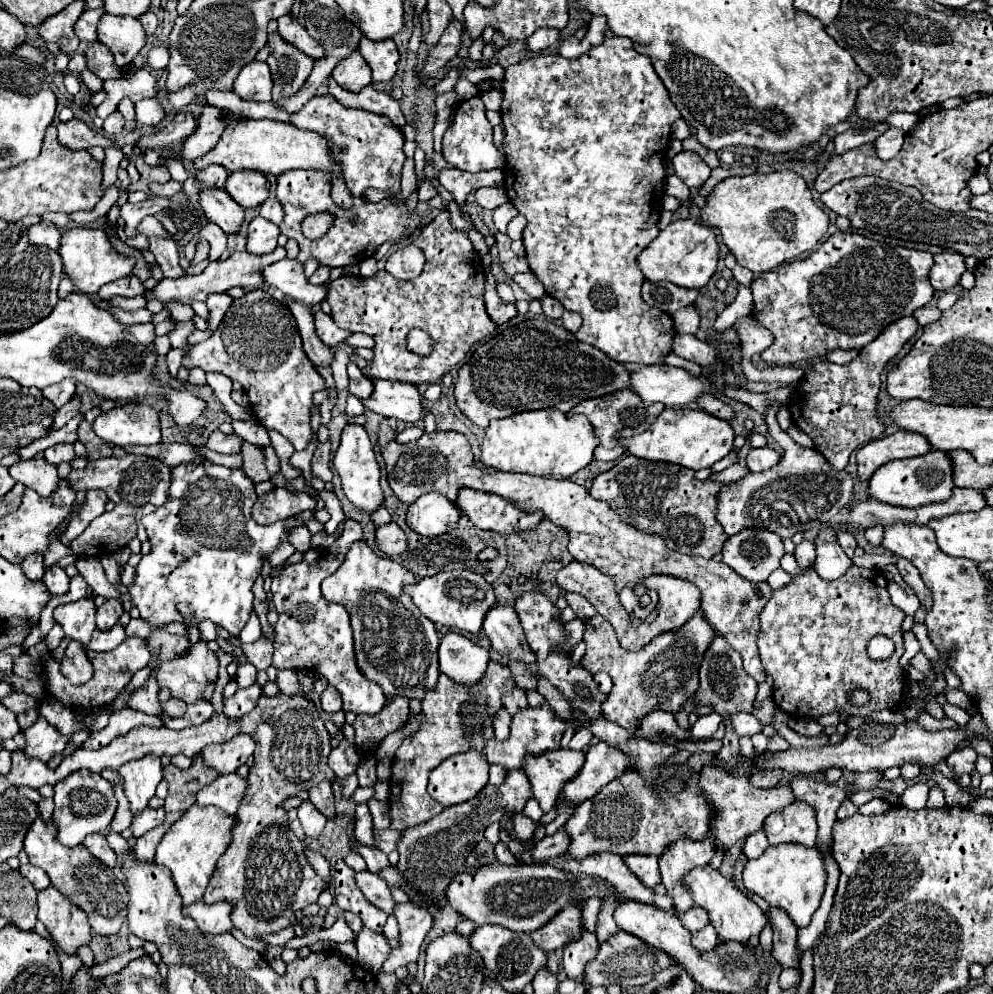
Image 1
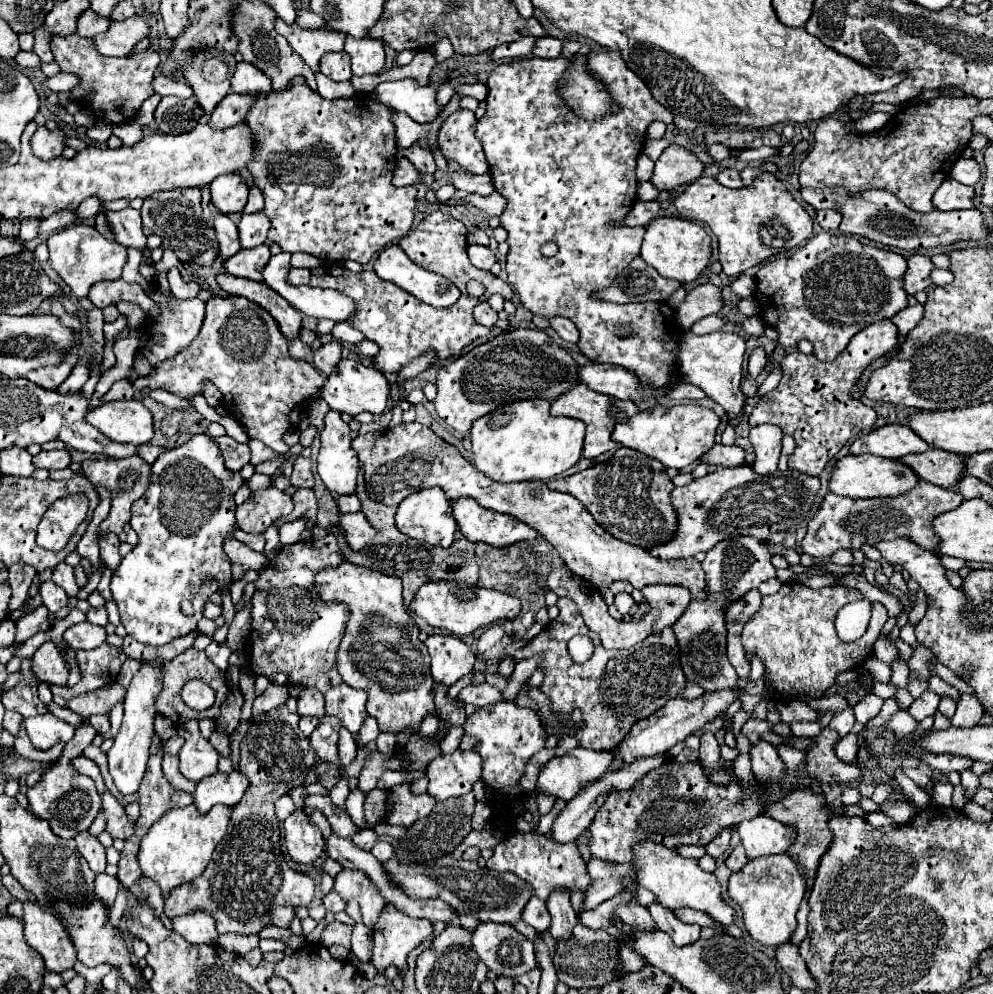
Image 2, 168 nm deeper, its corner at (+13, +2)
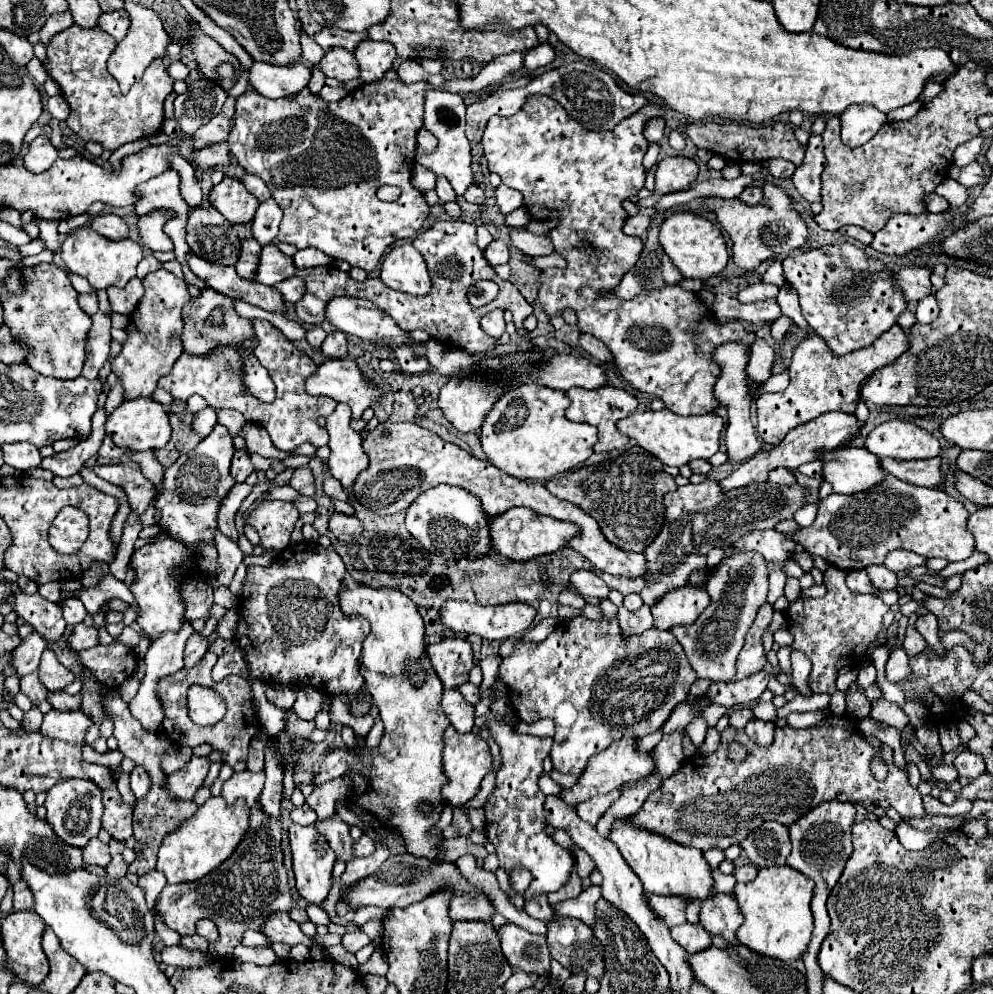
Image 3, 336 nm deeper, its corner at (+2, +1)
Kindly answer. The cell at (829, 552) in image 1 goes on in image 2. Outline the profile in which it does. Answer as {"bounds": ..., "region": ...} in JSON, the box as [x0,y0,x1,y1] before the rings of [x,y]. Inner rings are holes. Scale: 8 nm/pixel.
{"bounds":[802,482,964,562],"region":[[[920,482],[912,490],[894,498],[854,500],[838,494],[826,494],[816,516],[808,522],[808,532],[802,540],[802,546],[806,554],[822,562],[830,560],[832,554],[840,548],[862,550],[864,544],[876,546],[880,540],[894,540],[894,538],[908,538],[916,542],[920,548],[926,548],[928,552],[938,552],[940,538],[936,538],[934,534],[932,520],[952,508],[958,508],[962,500],[964,500],[962,494],[928,482]]]}

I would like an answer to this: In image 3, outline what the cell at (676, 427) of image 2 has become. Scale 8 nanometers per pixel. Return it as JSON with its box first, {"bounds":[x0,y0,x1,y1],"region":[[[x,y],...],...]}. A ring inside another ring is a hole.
{"bounds":[617,409,723,467],"region":[[[669,409],[661,411],[635,411],[627,419],[617,423],[619,431],[629,439],[635,439],[639,447],[647,449],[655,457],[661,459],[663,465],[683,467],[689,465],[693,459],[709,459],[719,451],[719,437],[723,429],[723,419],[717,413],[705,413],[699,417],[679,417]]]}

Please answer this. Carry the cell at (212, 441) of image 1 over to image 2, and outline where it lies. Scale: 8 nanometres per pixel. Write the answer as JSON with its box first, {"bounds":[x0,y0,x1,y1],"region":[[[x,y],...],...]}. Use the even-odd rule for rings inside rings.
{"bounds":[216,436,250,472],"region":[[[230,436],[216,438],[216,444],[224,456],[224,464],[232,472],[240,472],[250,462],[250,450],[248,444],[240,444]]]}

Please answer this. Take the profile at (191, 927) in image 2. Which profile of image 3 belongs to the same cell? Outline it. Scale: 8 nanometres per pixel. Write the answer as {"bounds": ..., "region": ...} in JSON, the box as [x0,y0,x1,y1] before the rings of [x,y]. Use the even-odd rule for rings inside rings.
{"bounds":[197,919,219,941],"region":[[[203,919],[203,921],[199,921],[199,923],[197,923],[197,935],[205,937],[207,941],[215,941],[219,933],[217,933],[215,923],[211,923],[211,919]]]}

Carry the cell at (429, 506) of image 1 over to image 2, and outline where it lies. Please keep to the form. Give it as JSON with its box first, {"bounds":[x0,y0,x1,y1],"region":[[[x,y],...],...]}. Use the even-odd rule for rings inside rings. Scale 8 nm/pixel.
{"bounds":[396,488,458,548],"region":[[[422,488],[410,494],[408,498],[404,498],[404,502],[398,506],[398,512],[396,512],[396,526],[402,534],[414,540],[428,542],[442,548],[448,548],[454,542],[454,534],[458,530],[452,514],[452,500],[448,500],[444,490],[440,488]]]}

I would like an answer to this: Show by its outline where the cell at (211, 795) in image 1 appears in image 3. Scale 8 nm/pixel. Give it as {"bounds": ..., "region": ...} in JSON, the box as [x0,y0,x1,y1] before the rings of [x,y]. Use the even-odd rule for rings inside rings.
{"bounds":[221,771,265,807],"region":[[[251,771],[233,773],[233,777],[223,783],[221,795],[227,803],[235,803],[239,797],[243,797],[247,801],[247,805],[253,807],[261,795],[263,783],[265,783],[263,773],[251,773]]]}

